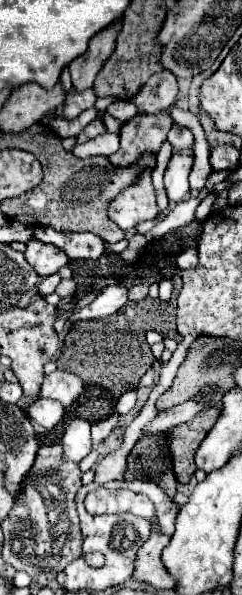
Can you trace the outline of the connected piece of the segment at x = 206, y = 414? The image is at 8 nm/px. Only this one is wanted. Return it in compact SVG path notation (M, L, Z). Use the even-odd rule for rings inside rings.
M220 405L206 409L200 415L196 415L190 423L178 425L170 431L170 453L172 453L172 459L174 459L176 479L180 483L188 483L190 477L194 475L194 471L196 471L194 453L200 447L204 435L218 421L220 411L222 411Z

